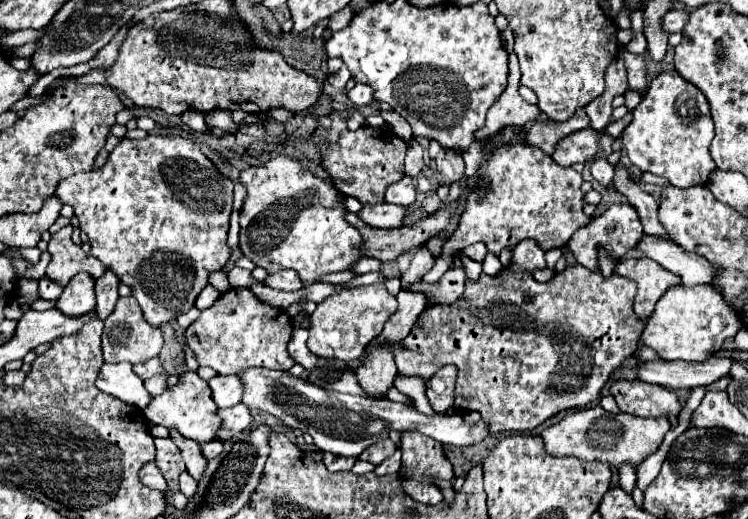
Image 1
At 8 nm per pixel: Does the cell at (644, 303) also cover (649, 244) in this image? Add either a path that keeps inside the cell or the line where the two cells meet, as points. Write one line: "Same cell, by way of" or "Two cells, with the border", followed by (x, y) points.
Two cells, with the border (631, 254), (648, 257), (650, 260), (657, 261), (665, 269), (669, 269), (670, 272), (680, 276), (681, 282)

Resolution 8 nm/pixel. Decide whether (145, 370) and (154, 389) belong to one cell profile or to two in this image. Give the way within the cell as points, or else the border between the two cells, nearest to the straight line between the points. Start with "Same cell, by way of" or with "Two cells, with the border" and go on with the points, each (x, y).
Two cells, with the border (144, 380), (156, 376), (167, 377)

